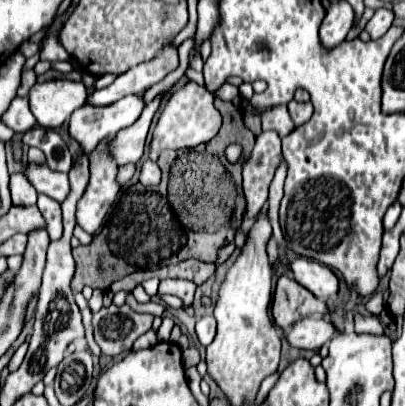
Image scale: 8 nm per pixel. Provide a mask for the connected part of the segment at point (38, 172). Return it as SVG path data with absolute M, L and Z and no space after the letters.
M31 165L25 167L25 177L31 181L31 185L37 189L37 193L49 195L51 199L63 203L63 197L71 191L69 179L65 173L55 173L47 165Z

